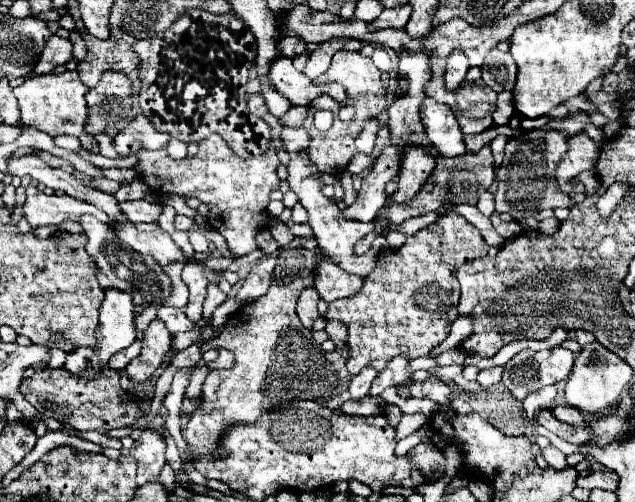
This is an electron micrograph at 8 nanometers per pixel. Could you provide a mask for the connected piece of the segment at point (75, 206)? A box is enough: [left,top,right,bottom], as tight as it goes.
[24,185,108,227]

